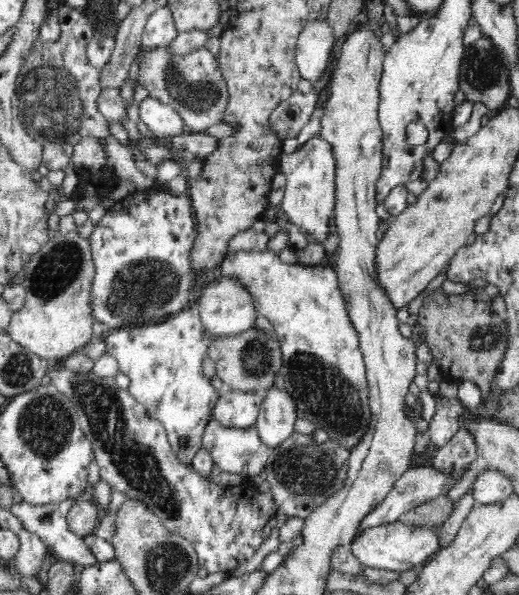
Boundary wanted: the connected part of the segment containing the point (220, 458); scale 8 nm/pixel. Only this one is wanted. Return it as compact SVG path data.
M212 406L212 411L210 411L201 442L204 447L210 451L214 462L220 466L222 470L226 470L226 472L234 474L240 474L244 478L251 479L257 475L261 476L264 473L267 460L271 456L270 448L261 441L258 431L254 426L249 429L231 430L228 427L222 425L222 422L220 422L220 420L214 416L213 408L214 406Z

